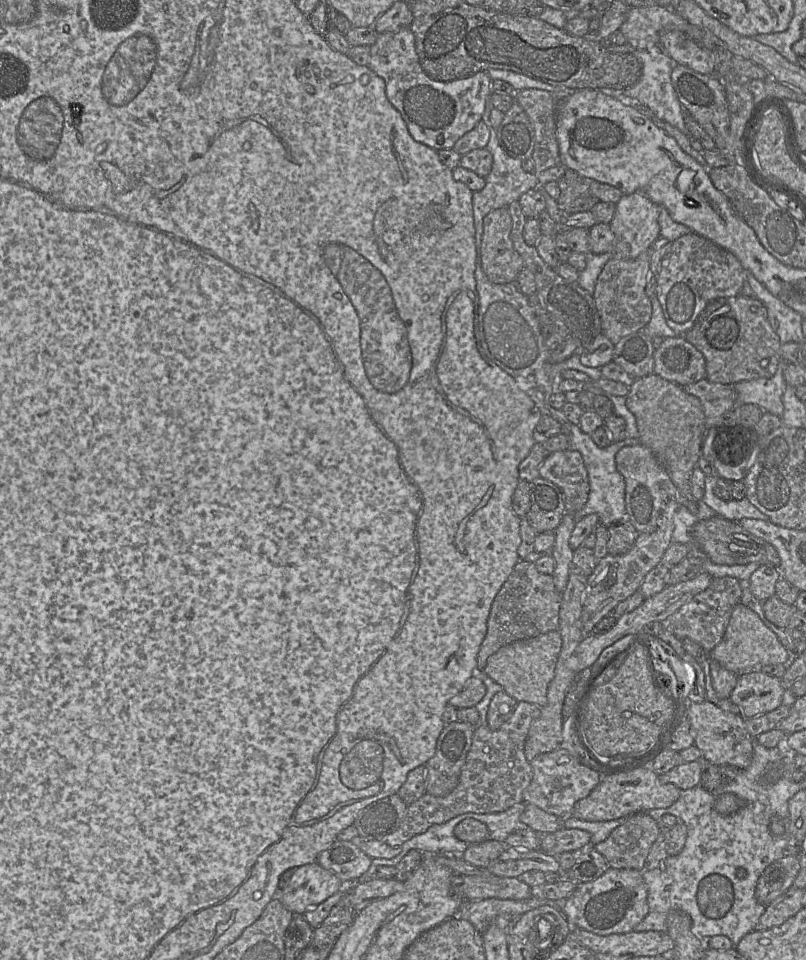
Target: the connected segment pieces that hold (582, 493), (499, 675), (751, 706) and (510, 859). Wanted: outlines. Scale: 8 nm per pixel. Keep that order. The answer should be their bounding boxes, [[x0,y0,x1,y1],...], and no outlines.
[[539,449,590,512],[484,631,562,708],[730,670,784,718],[487,847,568,878]]

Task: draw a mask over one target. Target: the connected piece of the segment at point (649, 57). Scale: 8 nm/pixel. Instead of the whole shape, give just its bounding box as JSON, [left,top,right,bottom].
[600,41,688,133]

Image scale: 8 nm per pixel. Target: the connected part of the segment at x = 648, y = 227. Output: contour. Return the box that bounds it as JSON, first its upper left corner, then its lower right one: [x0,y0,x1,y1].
[610,193,660,260]

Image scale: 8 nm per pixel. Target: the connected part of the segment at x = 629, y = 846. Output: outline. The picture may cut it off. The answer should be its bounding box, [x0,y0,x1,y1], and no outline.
[591,812,658,871]

